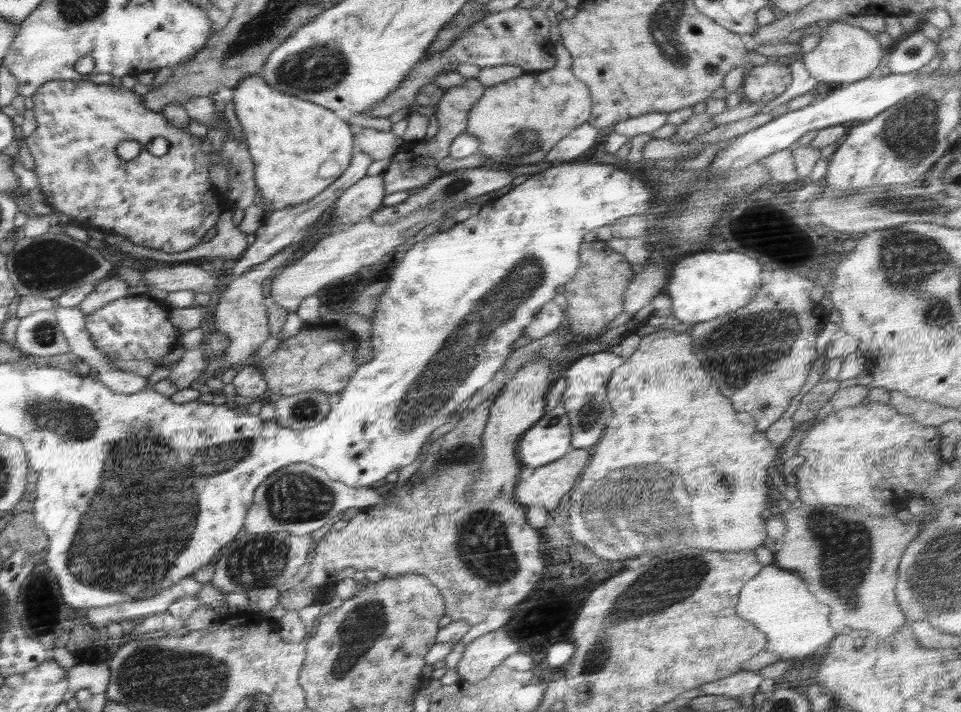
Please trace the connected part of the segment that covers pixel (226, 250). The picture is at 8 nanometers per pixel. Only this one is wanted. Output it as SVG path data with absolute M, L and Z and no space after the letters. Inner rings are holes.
M226 208L218 218L216 235L208 240L201 241L190 250L184 252L164 253L163 258L154 258L155 261L162 260L168 262L187 262L197 258L210 258L219 265L228 266L243 254L248 248L246 235L240 232L237 221L234 219L234 211Z

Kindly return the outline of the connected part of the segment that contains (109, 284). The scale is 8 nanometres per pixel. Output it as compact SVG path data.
M120 277L107 278L94 285L92 292L78 304L84 315L91 315L98 308L117 298L127 297L128 288L133 285Z

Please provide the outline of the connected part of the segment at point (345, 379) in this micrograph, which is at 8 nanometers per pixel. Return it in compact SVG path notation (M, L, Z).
M313 325L302 328L298 334L282 340L279 347L270 356L256 359L255 362L267 382L267 393L292 396L300 392L320 389L324 393L342 393L358 368L354 360L357 342L344 340L345 336L334 334L334 328L325 325Z

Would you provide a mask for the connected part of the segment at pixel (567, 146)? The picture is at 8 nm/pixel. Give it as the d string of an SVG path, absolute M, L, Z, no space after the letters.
M588 122L578 126L570 132L563 140L560 140L553 148L546 153L546 162L554 160L572 160L576 156L582 156L599 137L600 130L591 126Z

